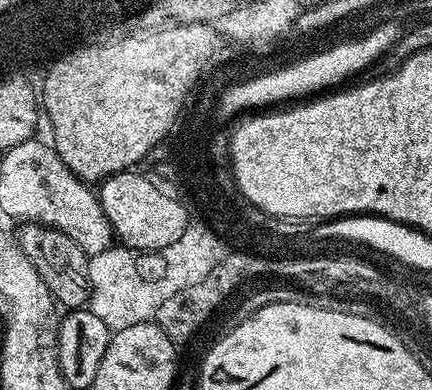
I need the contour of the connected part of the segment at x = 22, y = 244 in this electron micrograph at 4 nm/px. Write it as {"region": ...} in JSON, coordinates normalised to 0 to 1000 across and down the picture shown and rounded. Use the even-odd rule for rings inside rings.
{"region":[[[60,569],[37,603],[44,641],[74,672],[83,703],[102,713],[116,751],[137,782],[155,779],[162,795],[181,795],[201,777],[208,762],[206,664],[174,618],[144,595],[95,569]]]}

